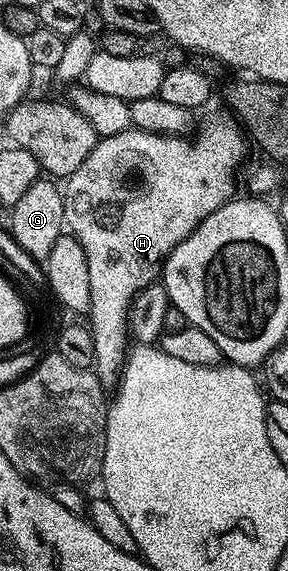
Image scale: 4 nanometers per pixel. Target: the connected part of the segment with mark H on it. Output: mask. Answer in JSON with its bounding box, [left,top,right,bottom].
[62,121,244,382]

